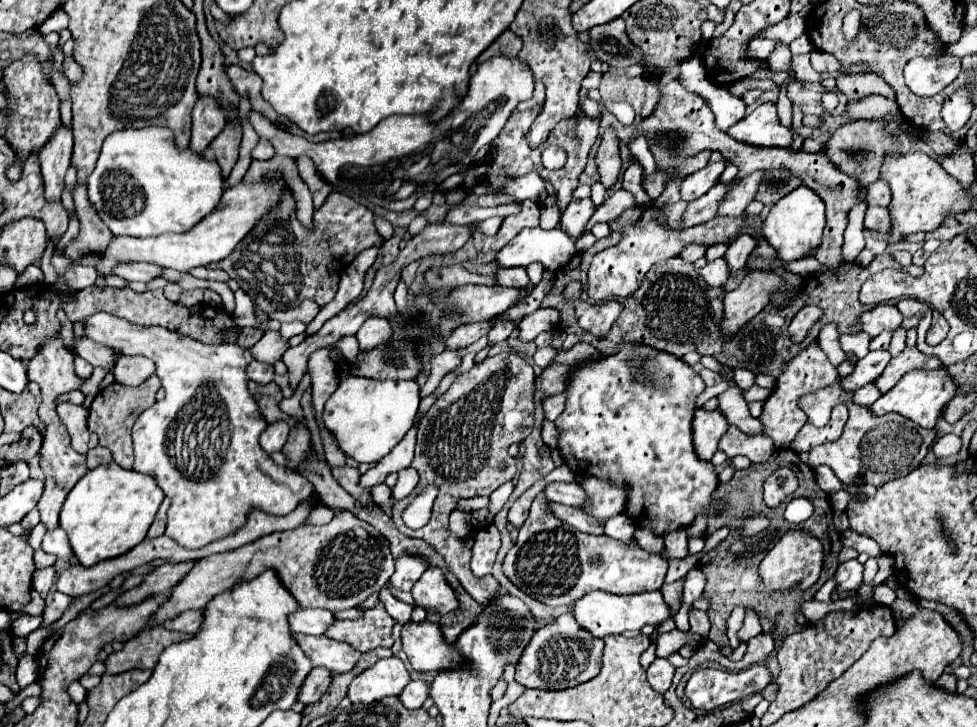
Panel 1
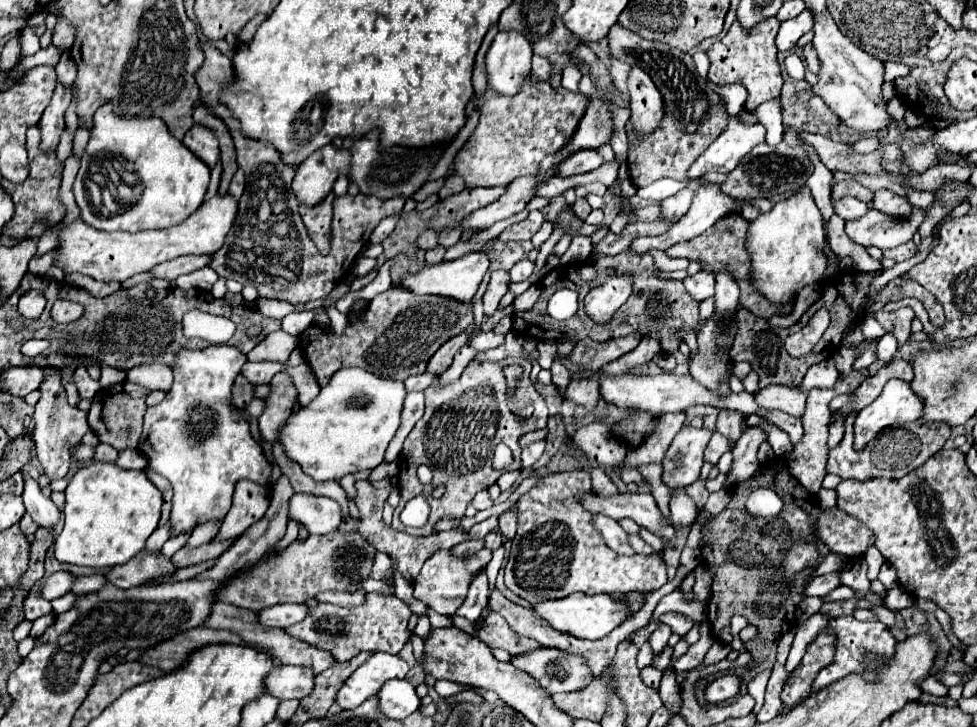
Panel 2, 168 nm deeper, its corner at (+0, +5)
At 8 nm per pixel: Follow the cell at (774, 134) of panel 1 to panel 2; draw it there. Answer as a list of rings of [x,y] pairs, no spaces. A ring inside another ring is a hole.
[[[727,113],[727,127],[693,163],[693,167],[689,169],[689,177],[701,177],[709,171],[729,173],[755,145],[765,141],[765,133],[767,131],[761,123],[747,125],[737,115]]]

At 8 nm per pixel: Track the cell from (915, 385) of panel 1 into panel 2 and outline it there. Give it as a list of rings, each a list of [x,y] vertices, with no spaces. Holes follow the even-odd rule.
[[[901,379],[887,381],[881,395],[871,405],[861,409],[855,419],[855,449],[863,449],[883,427],[895,427],[907,421],[917,421],[921,415],[923,415],[923,399],[913,391],[911,383]]]

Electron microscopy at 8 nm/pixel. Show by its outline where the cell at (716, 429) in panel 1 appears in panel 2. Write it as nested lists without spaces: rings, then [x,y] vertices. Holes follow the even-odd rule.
[[[683,425],[681,431],[675,435],[675,439],[663,459],[663,481],[671,489],[687,487],[699,479],[705,447],[707,447],[711,435],[713,435],[711,429],[707,429],[707,427],[697,429],[693,425]],[[675,453],[683,455],[681,467],[675,465],[675,459],[673,459]]]

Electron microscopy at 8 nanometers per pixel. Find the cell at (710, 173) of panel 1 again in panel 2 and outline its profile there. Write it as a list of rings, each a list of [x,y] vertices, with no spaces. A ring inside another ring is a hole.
[[[691,179],[685,189],[675,193],[673,197],[663,199],[661,201],[661,217],[669,219],[669,221],[677,221],[679,217],[683,217],[687,213],[687,209],[691,207],[691,201],[693,201],[699,185],[701,185],[699,179]]]

